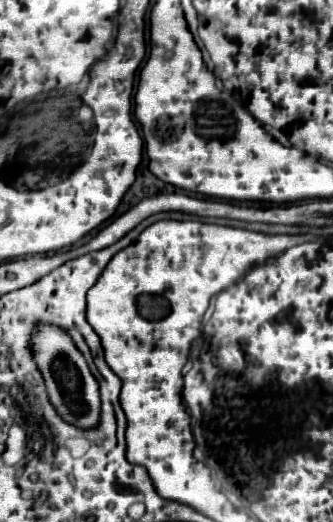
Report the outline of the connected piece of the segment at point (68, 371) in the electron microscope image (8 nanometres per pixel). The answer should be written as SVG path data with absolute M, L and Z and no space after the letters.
M42 362L40 374L44 378L48 398L64 422L68 422L70 426L76 426L80 430L90 430L90 428L98 426L100 392L98 392L98 382L92 376L86 362Z

